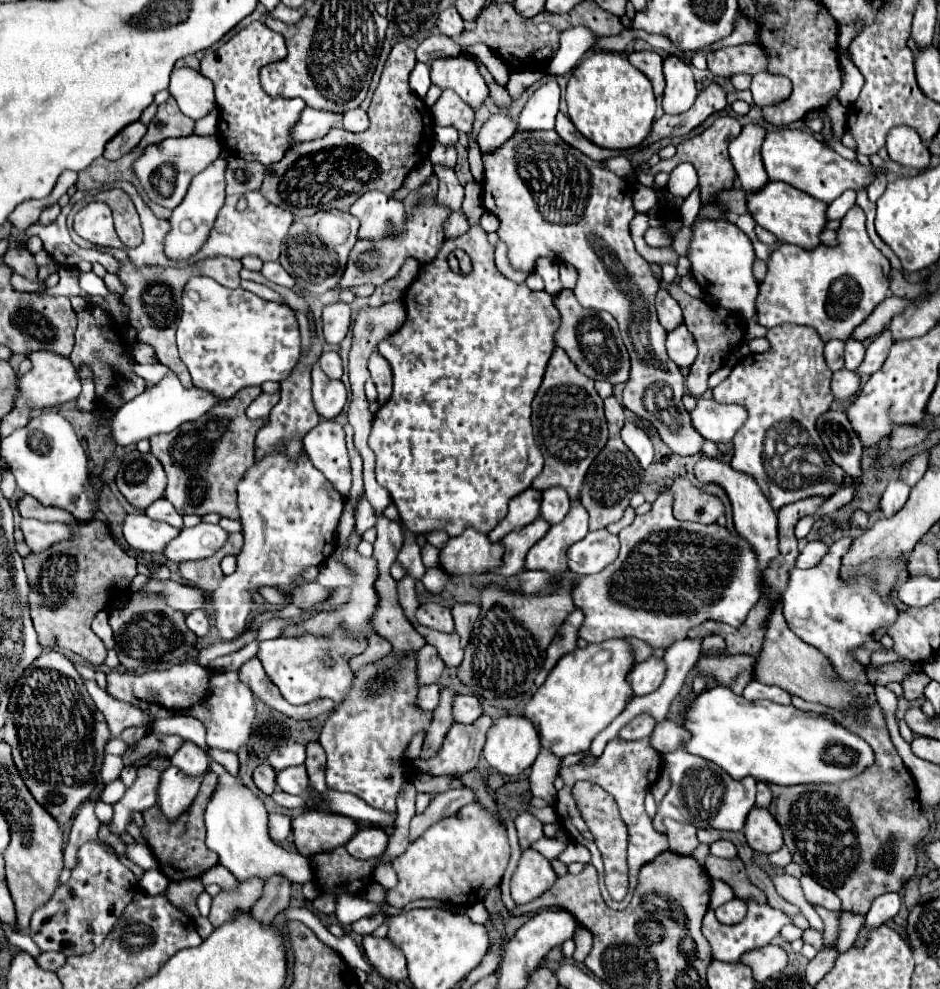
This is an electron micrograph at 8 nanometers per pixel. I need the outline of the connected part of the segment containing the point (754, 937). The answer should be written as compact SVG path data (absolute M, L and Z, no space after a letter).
M748 901L748 913L746 913L746 917L738 925L730 925L730 927L722 925L714 917L714 913L706 913L704 921L702 921L702 933L708 939L708 943L712 945L714 959L736 963L742 953L746 953L750 949L756 949L756 947L762 947L762 945L768 945L780 933L780 929L784 925L790 925L790 923L792 923L792 917L786 915L784 911L774 909L770 905L756 903L756 901Z

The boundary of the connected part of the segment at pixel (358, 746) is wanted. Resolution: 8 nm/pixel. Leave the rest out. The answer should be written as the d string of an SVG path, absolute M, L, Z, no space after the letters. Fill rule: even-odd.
M414 651L406 653L404 657L396 657L394 653L388 653L382 659L366 663L358 671L354 671L350 691L346 693L344 701L336 705L336 709L328 715L320 733L320 745L328 755L328 789L352 793L374 809L382 809L388 813L396 811L396 795L402 783L410 779L410 771L412 771L412 767L406 765L404 761L404 751L416 733L428 731L432 721L432 713L422 711L416 705L418 687L420 685L418 685ZM392 761L398 761L400 767L394 767Z

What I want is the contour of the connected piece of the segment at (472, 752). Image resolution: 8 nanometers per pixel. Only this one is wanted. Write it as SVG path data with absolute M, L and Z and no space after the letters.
M482 715L470 725L454 723L444 737L442 749L422 763L424 773L428 775L448 775L454 777L456 773L466 773L478 765L478 757L484 747L486 731L492 725L488 715Z

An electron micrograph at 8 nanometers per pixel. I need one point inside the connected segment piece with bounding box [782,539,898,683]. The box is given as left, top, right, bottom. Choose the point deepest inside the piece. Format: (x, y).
(835, 617)

